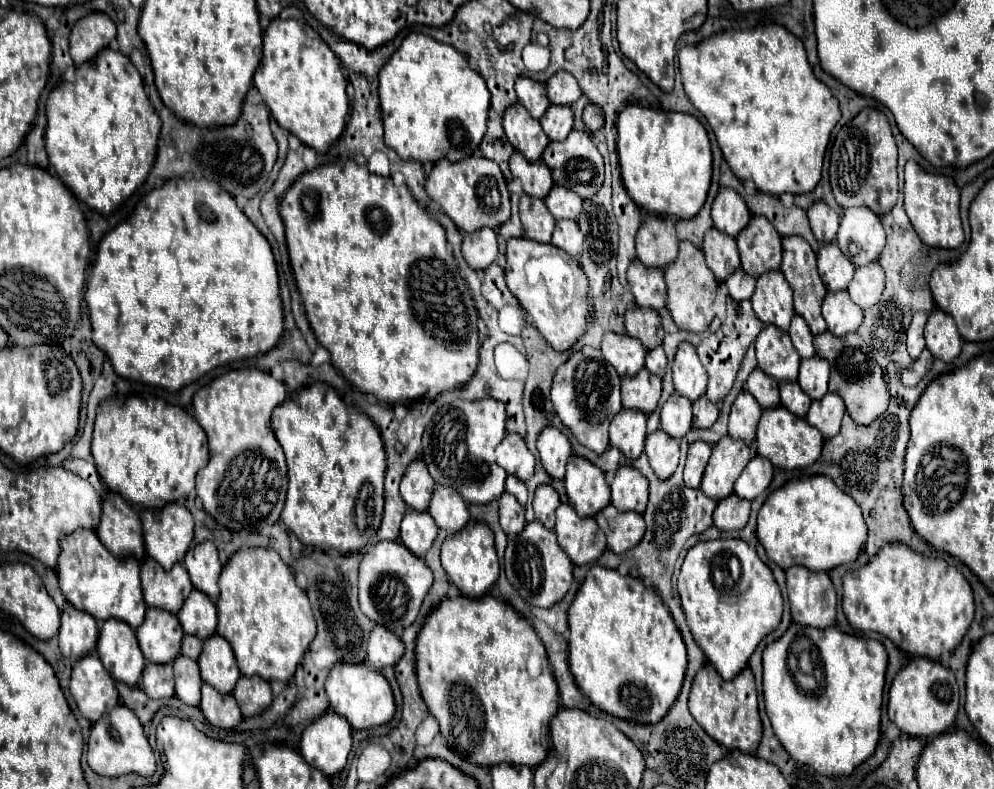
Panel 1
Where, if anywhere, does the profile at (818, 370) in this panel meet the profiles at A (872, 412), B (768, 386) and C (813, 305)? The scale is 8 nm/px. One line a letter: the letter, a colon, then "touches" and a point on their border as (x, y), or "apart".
A: touches (829, 368)
B: apart
C: apart

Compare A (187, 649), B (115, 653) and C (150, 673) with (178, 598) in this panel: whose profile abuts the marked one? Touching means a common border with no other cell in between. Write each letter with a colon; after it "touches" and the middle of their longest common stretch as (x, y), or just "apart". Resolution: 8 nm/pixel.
A: apart
B: apart
C: apart

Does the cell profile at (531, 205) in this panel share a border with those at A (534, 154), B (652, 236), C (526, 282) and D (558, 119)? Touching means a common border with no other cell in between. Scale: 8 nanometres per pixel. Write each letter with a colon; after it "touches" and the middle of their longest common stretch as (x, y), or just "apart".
A: apart
B: apart
C: touches (535, 240)
D: apart

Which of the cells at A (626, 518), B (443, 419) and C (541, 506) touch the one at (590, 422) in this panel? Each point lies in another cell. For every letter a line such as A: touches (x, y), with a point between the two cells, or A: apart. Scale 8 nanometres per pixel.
A: apart
B: apart
C: apart

